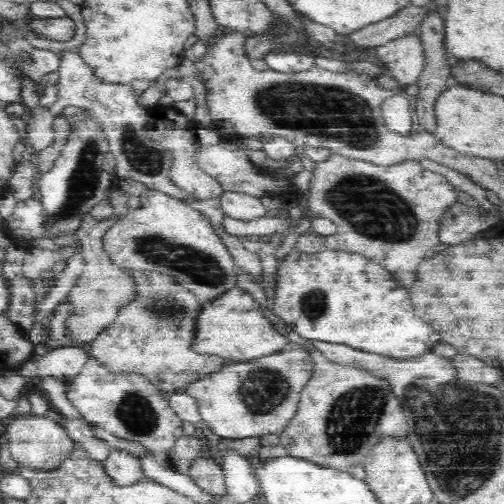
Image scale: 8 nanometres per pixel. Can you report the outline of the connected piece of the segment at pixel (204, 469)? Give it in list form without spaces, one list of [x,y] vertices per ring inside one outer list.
[[[210,457],[197,458],[196,462],[190,466],[188,475],[206,494],[211,494],[217,499],[223,494],[227,494],[224,473]]]

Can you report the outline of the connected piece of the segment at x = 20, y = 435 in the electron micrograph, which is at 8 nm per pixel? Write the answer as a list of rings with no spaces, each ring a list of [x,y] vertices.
[[[31,414],[27,417],[16,417],[10,422],[6,422],[4,427],[7,430],[7,442],[12,451],[11,455],[19,467],[42,471],[59,469],[64,460],[70,458],[74,448],[73,440],[68,437],[64,427],[44,416]]]

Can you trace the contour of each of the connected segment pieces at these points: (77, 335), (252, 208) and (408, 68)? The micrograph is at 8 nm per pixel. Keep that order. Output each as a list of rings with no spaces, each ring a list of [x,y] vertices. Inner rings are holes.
[[[91,212],[80,214],[80,226],[75,234],[80,239],[80,252],[83,256],[83,273],[79,275],[75,286],[69,292],[66,300],[73,307],[71,317],[66,325],[75,344],[88,345],[112,320],[118,316],[119,310],[137,297],[136,278],[132,271],[116,266],[103,247],[103,236],[116,224],[114,216],[106,219],[96,218]]]
[[[225,192],[219,196],[223,211],[238,220],[254,220],[268,214],[268,208],[262,204],[260,197],[240,192]]]
[[[417,34],[390,40],[376,47],[376,56],[398,84],[416,82],[424,66],[422,43]]]

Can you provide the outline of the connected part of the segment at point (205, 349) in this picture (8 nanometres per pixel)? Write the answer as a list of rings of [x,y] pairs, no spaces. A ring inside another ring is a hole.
[[[236,283],[232,288],[224,288],[218,296],[204,300],[196,312],[195,336],[190,349],[196,353],[226,357],[232,361],[259,358],[282,351],[288,339],[277,332],[273,324],[262,315],[260,303]]]

